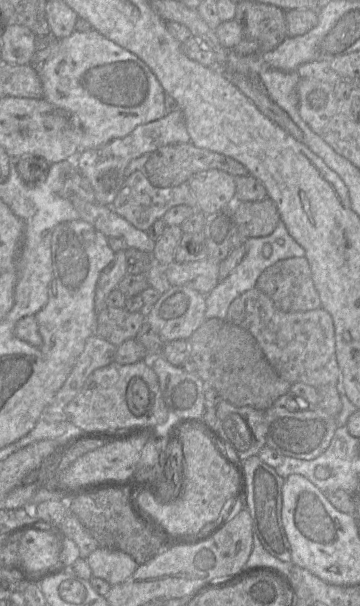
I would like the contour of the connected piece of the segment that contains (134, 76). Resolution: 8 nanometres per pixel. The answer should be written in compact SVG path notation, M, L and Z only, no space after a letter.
M94 29L87 32L74 31L69 37L60 39L57 53L38 67L38 74L43 98L79 118L83 129L80 151L95 149L114 139L123 138L138 125L158 120L167 114L166 92L151 69L135 54Z

